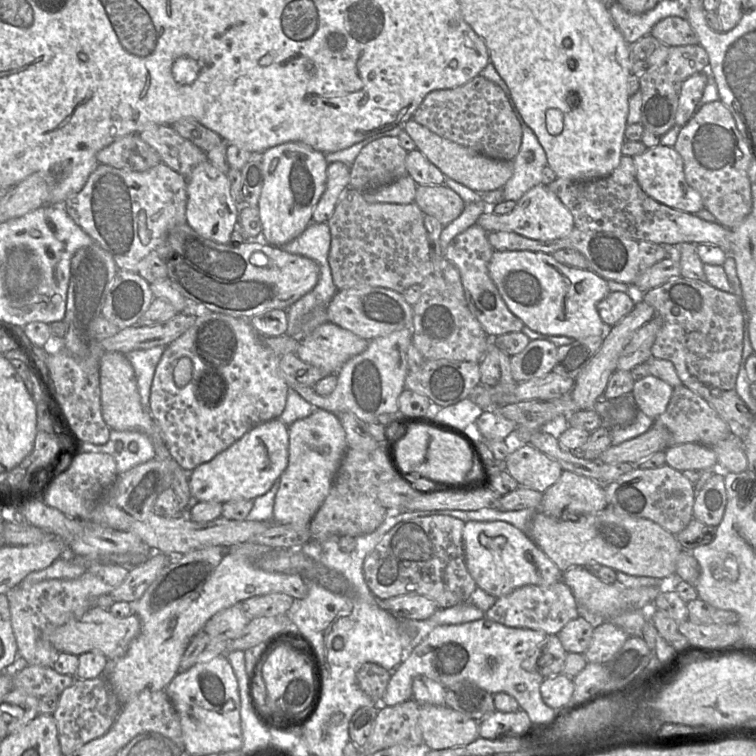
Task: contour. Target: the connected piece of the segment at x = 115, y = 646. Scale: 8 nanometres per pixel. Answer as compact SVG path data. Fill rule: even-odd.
M94 605L80 618L72 619L57 627L50 636L50 642L59 653L66 652L79 656L92 650L99 650L112 661L119 659L126 653L140 629L139 617L134 612L127 617L117 618L107 608Z

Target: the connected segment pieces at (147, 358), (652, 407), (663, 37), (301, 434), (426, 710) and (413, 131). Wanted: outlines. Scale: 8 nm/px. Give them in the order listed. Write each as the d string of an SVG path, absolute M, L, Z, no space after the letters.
M157 346L146 350L134 350L125 354L134 369L141 403L146 409L149 405L154 372L165 347Z
M648 375L635 381L631 397L637 410L652 419L665 412L674 388L665 381Z
M669 16L654 25L650 35L669 47L696 45L699 38L687 19Z
M317 408L308 417L288 426L289 460L279 478L275 495L273 522L288 525L309 525L328 495L337 470L346 452L345 431L334 413Z
M420 704L419 724L423 742L431 750L467 745L479 737L479 720L466 716L447 705Z
M409 119L404 123L403 127L416 144L416 149L434 164L444 176L463 184L477 193L501 189L513 175L513 161L489 158L468 147L440 137L413 119Z

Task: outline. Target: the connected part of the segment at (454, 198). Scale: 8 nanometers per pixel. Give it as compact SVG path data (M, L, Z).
M417 185L415 201L425 215L435 217L443 227L455 220L466 203L452 189L442 185Z

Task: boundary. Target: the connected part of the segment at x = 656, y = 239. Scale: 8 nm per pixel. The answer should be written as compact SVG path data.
M621 156L618 167L608 176L593 180L557 177L548 186L571 212L575 227L583 231L607 232L629 239L673 247L680 243L713 244L728 255L732 244L731 229L718 222L708 222L695 214L677 210L647 195L636 179L633 157Z

